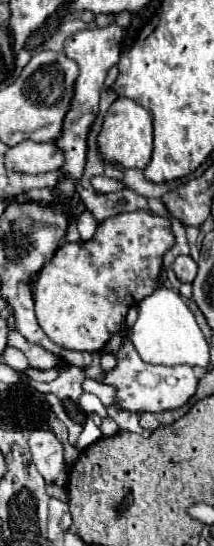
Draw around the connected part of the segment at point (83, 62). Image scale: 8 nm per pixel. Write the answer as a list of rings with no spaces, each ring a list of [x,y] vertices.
[[[112,24],[112,26],[106,26],[106,28],[82,30],[76,36],[68,38],[66,44],[64,44],[64,54],[80,66],[80,76],[76,80],[76,92],[74,92],[70,112],[64,118],[62,134],[56,140],[56,146],[60,146],[66,154],[66,162],[64,162],[62,170],[68,172],[68,176],[70,176],[70,178],[62,180],[62,184],[56,188],[62,196],[74,194],[74,184],[82,176],[82,170],[84,170],[84,164],[86,164],[86,148],[88,148],[86,140],[88,140],[90,128],[92,128],[92,124],[98,116],[98,102],[100,102],[100,92],[102,92],[102,86],[104,86],[104,78],[106,78],[108,70],[112,66],[116,66],[118,60],[120,60],[120,40],[122,40],[122,36],[124,36],[124,30],[118,28],[116,24]]]

